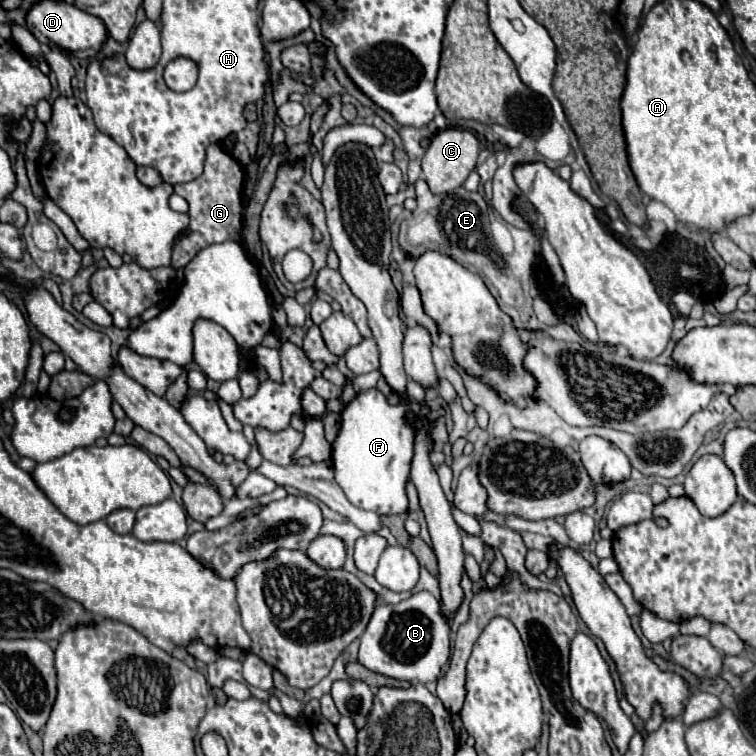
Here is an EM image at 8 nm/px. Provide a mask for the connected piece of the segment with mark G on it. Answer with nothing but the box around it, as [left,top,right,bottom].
[171,145,243,269]

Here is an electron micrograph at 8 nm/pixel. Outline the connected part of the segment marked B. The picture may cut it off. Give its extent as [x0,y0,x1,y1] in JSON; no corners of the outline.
[359,591,449,683]

